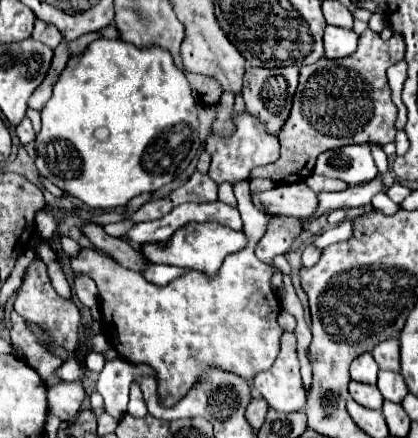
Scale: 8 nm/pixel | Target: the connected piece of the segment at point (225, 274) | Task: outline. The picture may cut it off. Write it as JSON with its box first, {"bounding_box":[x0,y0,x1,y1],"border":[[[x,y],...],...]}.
{"bounding_box":[71,179,283,407],"border":[[[249,179],[235,183],[233,189],[235,189],[235,197],[237,197],[237,209],[243,219],[243,231],[249,237],[249,245],[241,253],[233,253],[233,255],[225,257],[225,261],[213,281],[207,281],[207,277],[201,277],[201,273],[197,273],[197,271],[185,271],[171,283],[157,287],[157,285],[149,283],[147,279],[143,279],[137,271],[121,267],[117,261],[109,259],[105,253],[97,251],[97,249],[83,249],[79,257],[71,259],[71,269],[75,275],[87,275],[97,283],[99,307],[103,307],[103,313],[107,313],[105,325],[109,327],[109,339],[111,339],[111,345],[117,351],[117,355],[123,359],[129,359],[129,361],[145,363],[155,369],[157,395],[159,395],[159,403],[163,407],[177,405],[179,399],[185,397],[185,393],[195,383],[195,377],[207,365],[217,365],[221,369],[229,369],[231,373],[237,373],[251,381],[259,371],[269,369],[279,353],[279,337],[281,337],[283,329],[277,325],[277,313],[281,311],[281,303],[277,301],[275,293],[271,291],[273,269],[269,269],[269,265],[261,263],[255,257],[255,247],[267,231],[269,215],[261,213],[251,203]]]}

